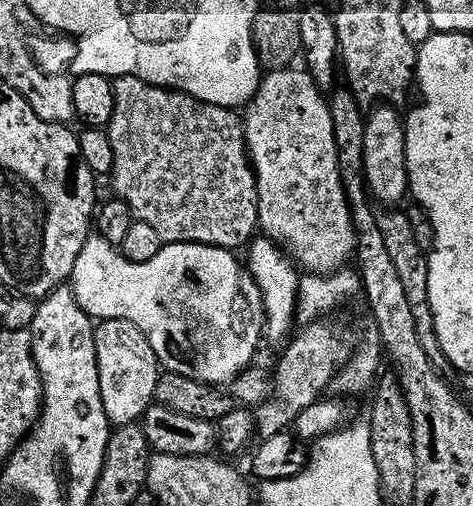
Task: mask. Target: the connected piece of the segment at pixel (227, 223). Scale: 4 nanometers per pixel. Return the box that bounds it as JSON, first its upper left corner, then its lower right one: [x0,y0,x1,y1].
[107,78,260,250]

